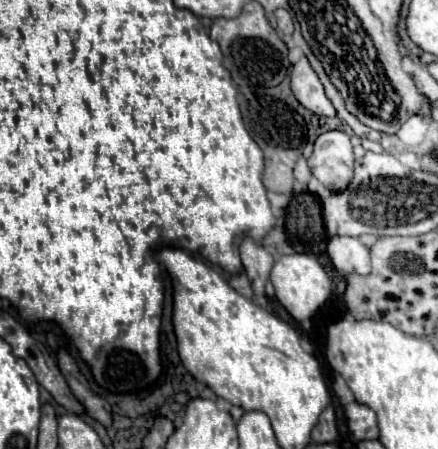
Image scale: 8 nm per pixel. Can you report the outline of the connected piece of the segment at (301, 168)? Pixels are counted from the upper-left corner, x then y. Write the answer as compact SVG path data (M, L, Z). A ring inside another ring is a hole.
M302 158L302 160L298 160L298 164L296 164L296 168L294 168L294 176L296 176L296 180L300 182L300 184L308 184L308 180L310 180L310 168L308 168L308 164L306 164L306 160Z

